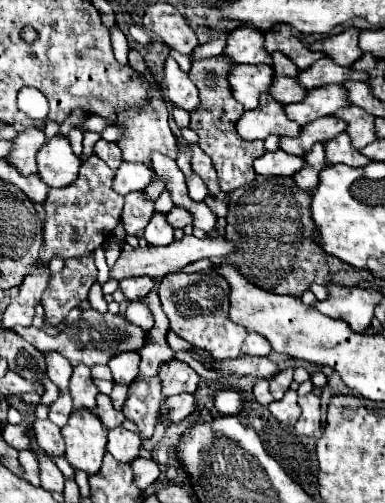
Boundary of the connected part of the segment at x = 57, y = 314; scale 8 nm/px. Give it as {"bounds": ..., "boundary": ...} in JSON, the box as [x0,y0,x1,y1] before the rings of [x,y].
{"bounds":[42,253,98,325],"boundary":[[[94,253],[84,257],[74,257],[66,261],[60,273],[52,273],[48,289],[42,295],[42,307],[52,325],[58,325],[64,315],[88,299],[90,287],[98,277],[94,265]]]}

